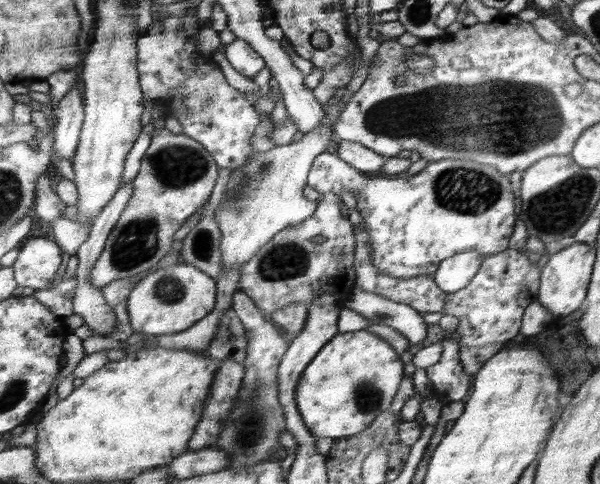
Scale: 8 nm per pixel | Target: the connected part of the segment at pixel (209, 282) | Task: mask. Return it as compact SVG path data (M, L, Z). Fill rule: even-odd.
M175 261L166 264L155 273L151 273L137 282L129 293L128 299L125 301L127 316L129 317L129 326L134 333L144 334L145 338L150 335L163 336L179 334L185 331L201 319L205 315L209 315L216 306L217 287L216 279L203 273L194 265Z

